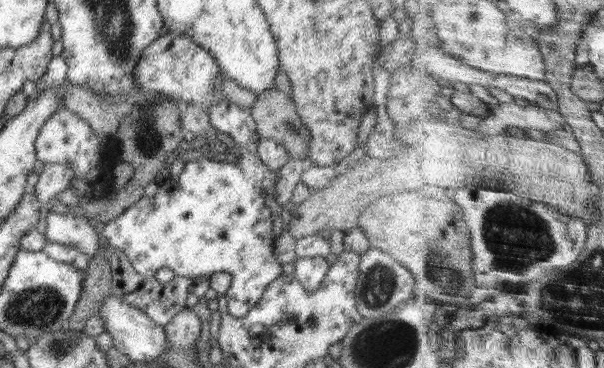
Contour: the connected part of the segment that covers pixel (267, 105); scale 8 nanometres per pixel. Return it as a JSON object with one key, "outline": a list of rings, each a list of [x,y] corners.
{"outline":[[[278,89],[267,91],[256,97],[250,112],[261,138],[283,144],[291,159],[310,164],[306,157],[310,135],[287,94]]]}

